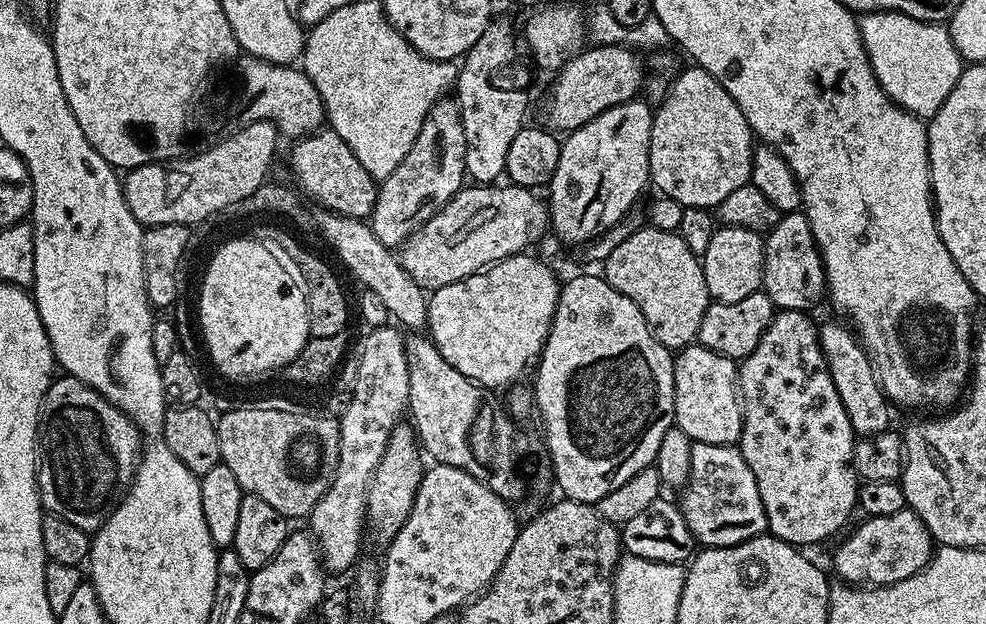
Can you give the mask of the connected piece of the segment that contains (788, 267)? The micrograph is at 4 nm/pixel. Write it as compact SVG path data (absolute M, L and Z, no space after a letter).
M803 211L785 212L781 215L778 226L764 236L764 283L762 290L772 300L776 309L786 312L808 312L811 304L816 304L826 296L824 283L824 260L816 245L814 234L810 230L810 222Z

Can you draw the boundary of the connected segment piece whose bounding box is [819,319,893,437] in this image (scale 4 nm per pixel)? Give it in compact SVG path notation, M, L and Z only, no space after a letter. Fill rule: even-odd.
M836 320L819 325L820 345L828 363L828 373L830 378L834 378L838 398L842 398L842 406L846 406L846 418L850 418L850 426L857 437L877 436L879 432L889 431L891 424L888 423L892 420L893 409L890 407L888 397L884 395L884 389L880 386L876 367L872 365L872 359L868 357L867 350L860 343L860 337L847 323Z

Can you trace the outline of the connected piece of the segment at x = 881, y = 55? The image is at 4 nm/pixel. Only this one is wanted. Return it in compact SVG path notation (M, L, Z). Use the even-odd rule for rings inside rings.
M869 12L859 17L858 23L864 49L874 70L874 78L878 78L884 93L899 108L905 108L907 112L913 112L921 118L931 118L940 109L942 102L950 98L962 71L962 57L954 46L951 31L944 24L912 20L901 12Z

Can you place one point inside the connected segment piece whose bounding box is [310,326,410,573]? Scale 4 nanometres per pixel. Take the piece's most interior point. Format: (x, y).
(380, 398)

